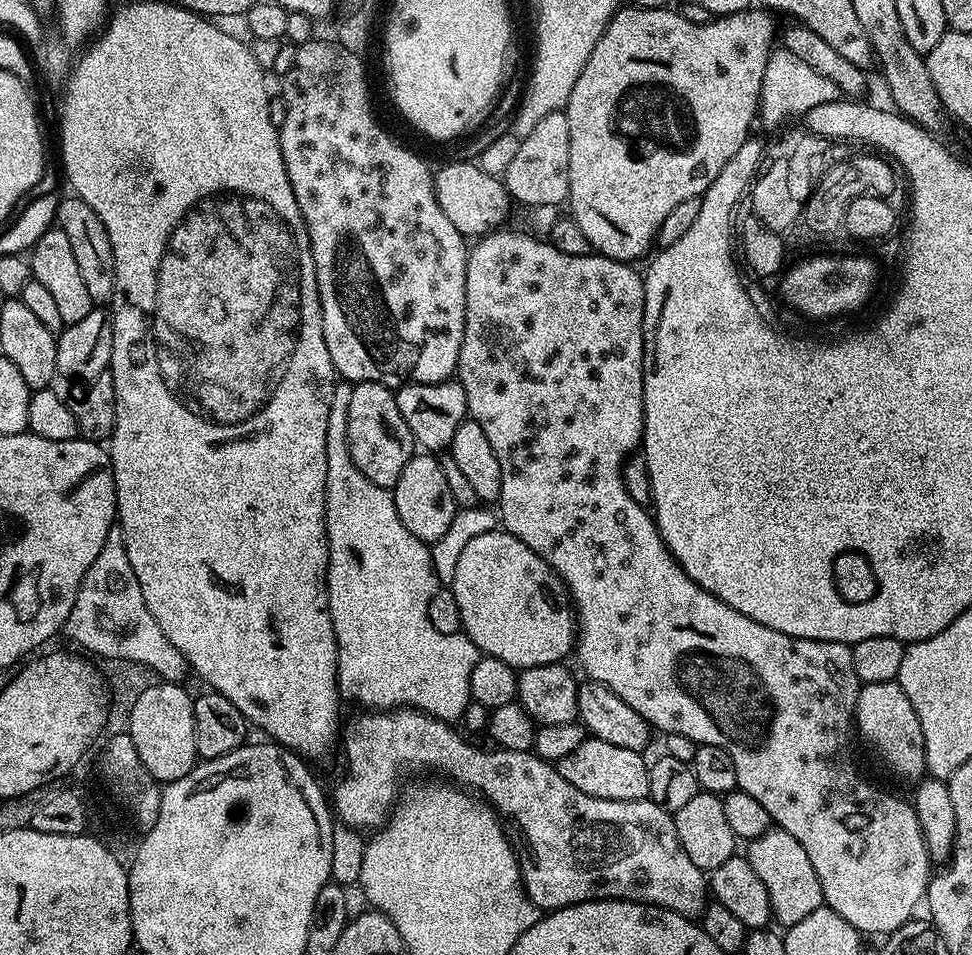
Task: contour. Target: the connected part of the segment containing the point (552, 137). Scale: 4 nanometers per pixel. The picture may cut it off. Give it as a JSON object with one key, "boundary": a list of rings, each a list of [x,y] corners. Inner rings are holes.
{"boundary":[[[567,111],[555,112],[551,118],[543,120],[530,134],[522,137],[518,146],[518,154],[514,154],[510,166],[506,166],[502,177],[504,187],[508,189],[508,195],[517,205],[529,204],[532,208],[548,208],[551,204],[563,205],[568,198],[570,186],[570,166],[572,165],[572,121]]]}

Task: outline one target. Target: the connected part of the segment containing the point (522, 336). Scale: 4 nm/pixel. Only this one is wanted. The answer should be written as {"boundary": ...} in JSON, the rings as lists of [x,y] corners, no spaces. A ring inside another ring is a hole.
{"boundary":[[[493,230],[477,239],[471,245],[468,253],[468,265],[466,266],[466,318],[464,319],[464,337],[462,338],[462,346],[460,347],[460,363],[458,365],[458,379],[460,385],[466,390],[466,402],[468,403],[468,416],[474,422],[478,422],[478,426],[482,426],[482,430],[486,430],[486,438],[490,442],[490,447],[494,450],[494,458],[498,458],[498,466],[502,470],[502,490],[498,501],[498,520],[502,525],[503,531],[508,532],[514,538],[518,538],[526,546],[530,546],[530,550],[534,550],[534,554],[538,554],[550,565],[550,567],[560,575],[560,581],[567,588],[570,597],[571,607],[574,609],[574,620],[578,625],[578,631],[574,636],[574,657],[580,663],[580,668],[585,673],[587,679],[597,680],[602,686],[606,686],[610,690],[614,690],[614,694],[618,694],[618,698],[622,698],[622,702],[626,702],[626,706],[630,706],[633,710],[638,710],[638,714],[642,714],[642,718],[646,718],[646,722],[656,730],[661,728],[661,733],[674,733],[685,735],[697,744],[709,744],[710,746],[722,746],[722,750],[726,750],[726,754],[730,754],[730,758],[734,761],[734,774],[736,775],[737,789],[746,794],[750,794],[750,798],[758,798],[758,802],[762,802],[762,806],[766,806],[766,814],[770,814],[772,824],[777,828],[786,830],[786,834],[790,834],[790,838],[795,838],[798,846],[802,846],[802,850],[806,850],[806,858],[810,858],[810,866],[814,866],[814,874],[818,874],[818,882],[822,886],[822,894],[824,895],[824,904],[832,908],[838,914],[842,914],[842,918],[846,918],[846,922],[850,922],[850,926],[854,926],[862,934],[868,932],[884,932],[883,934],[891,934],[897,932],[900,927],[907,924],[913,919],[916,907],[921,907],[922,901],[925,899],[928,891],[928,882],[930,879],[930,871],[928,872],[928,864],[930,865],[930,857],[928,855],[928,847],[922,838],[922,826],[916,817],[916,811],[911,806],[907,799],[899,800],[892,792],[883,792],[876,784],[867,784],[864,781],[862,773],[856,769],[856,764],[852,761],[852,748],[848,745],[848,739],[854,736],[854,717],[856,715],[856,703],[858,702],[858,694],[861,690],[861,682],[858,674],[854,674],[854,658],[849,645],[839,644],[838,642],[830,642],[829,640],[807,640],[806,638],[796,638],[795,636],[787,636],[778,630],[770,630],[766,626],[762,626],[758,622],[754,622],[754,618],[746,618],[746,614],[742,614],[738,610],[734,610],[726,602],[722,602],[714,594],[710,594],[704,588],[699,588],[689,576],[684,573],[682,566],[676,561],[676,557],[672,555],[672,549],[660,537],[660,532],[656,529],[656,524],[651,520],[649,509],[638,506],[638,502],[634,502],[630,498],[630,494],[626,494],[626,486],[624,485],[624,461],[629,456],[633,455],[641,447],[644,438],[644,357],[646,349],[644,347],[644,277],[638,271],[635,272],[631,263],[623,260],[612,260],[609,256],[599,254],[589,254],[586,256],[575,256],[574,254],[562,254],[558,250],[554,250],[554,246],[548,243],[547,239],[536,236],[527,236],[524,232],[504,232],[505,230]]]}

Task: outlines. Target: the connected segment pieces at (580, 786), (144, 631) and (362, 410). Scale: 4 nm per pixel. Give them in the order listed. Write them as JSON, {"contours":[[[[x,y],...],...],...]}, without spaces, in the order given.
{"contours":[[[[586,738],[566,758],[558,762],[562,778],[574,786],[574,790],[582,790],[582,794],[590,794],[603,800],[642,800],[649,795],[648,770],[645,757],[634,750],[626,750],[622,746],[610,746],[610,742],[602,742],[595,738]]],[[[114,526],[110,530],[102,550],[98,550],[98,558],[94,558],[94,566],[86,570],[62,632],[63,635],[68,635],[78,647],[85,648],[80,650],[85,653],[93,652],[93,654],[88,653],[93,657],[104,656],[105,661],[129,660],[148,669],[164,682],[183,681],[183,676],[189,675],[190,672],[186,658],[173,646],[170,638],[162,634],[162,626],[154,622],[154,614],[150,614],[146,606],[146,598],[142,598],[142,586],[138,586],[138,578],[134,578],[134,566],[130,566],[130,558],[126,554],[126,542],[119,526]]],[[[378,382],[352,384],[348,411],[348,445],[354,466],[358,466],[358,470],[366,474],[366,478],[370,478],[370,482],[389,490],[396,487],[406,462],[410,462],[414,455],[414,441],[410,426],[406,426],[406,418],[398,414],[398,402],[393,389]]]]}

